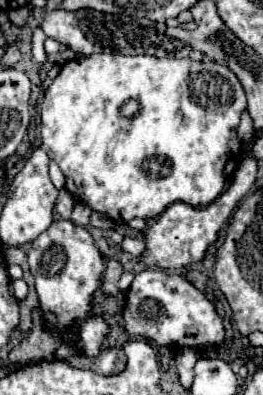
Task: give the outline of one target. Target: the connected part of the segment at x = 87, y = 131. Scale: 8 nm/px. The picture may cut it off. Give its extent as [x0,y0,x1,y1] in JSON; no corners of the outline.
[40,51,246,223]

